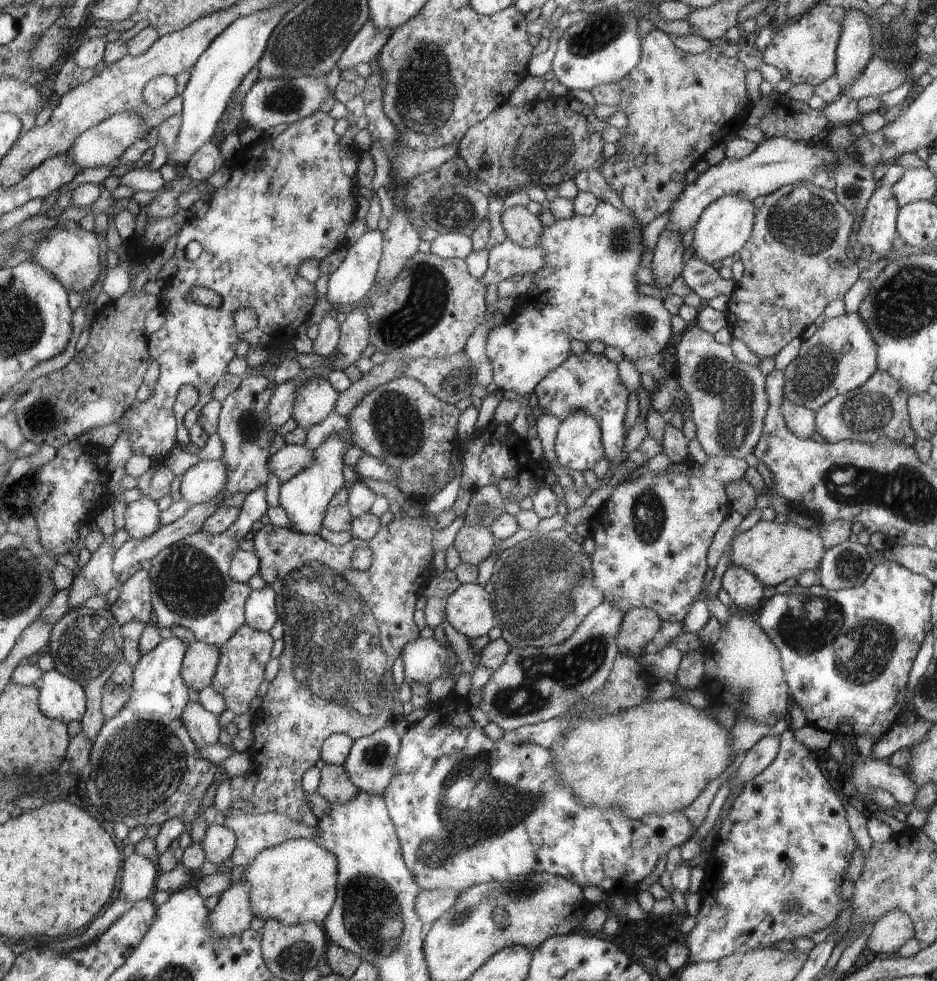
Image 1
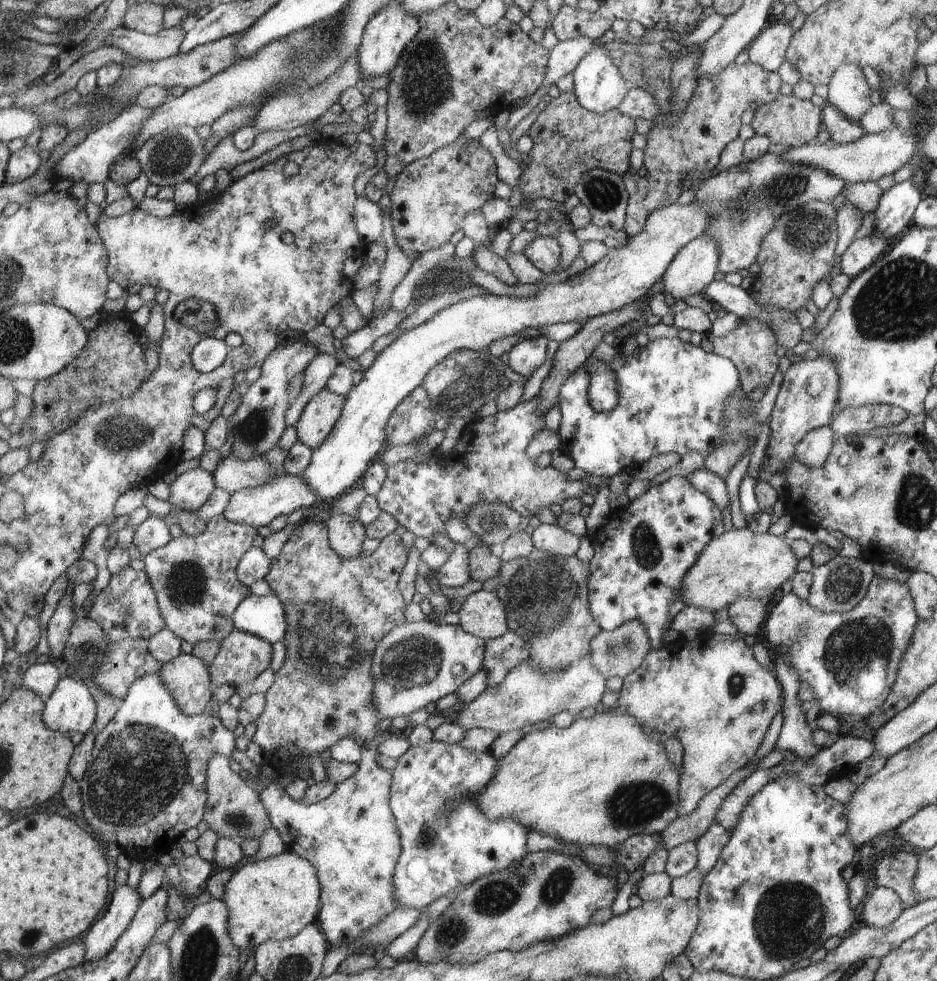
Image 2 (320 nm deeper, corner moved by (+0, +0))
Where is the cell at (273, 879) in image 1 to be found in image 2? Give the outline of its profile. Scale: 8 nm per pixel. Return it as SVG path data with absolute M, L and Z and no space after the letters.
M284 851L270 858L246 863L233 873L221 899L229 909L229 935L238 948L258 948L270 939L296 936L320 916L321 885L310 861Z

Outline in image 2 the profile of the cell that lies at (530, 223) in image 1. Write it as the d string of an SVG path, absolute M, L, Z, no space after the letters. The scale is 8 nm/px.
M552 237L535 238L526 245L523 253L544 274L552 274L561 268L561 243Z

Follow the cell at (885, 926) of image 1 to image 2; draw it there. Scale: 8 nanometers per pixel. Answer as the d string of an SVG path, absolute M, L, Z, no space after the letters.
M872 885L860 906L860 920L871 927L887 927L906 907L891 888Z

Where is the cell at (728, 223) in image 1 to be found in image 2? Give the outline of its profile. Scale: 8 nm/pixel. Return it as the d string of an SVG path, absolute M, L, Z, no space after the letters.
M700 235L691 240L662 275L663 293L676 301L702 293L714 281L719 260L720 252L714 239Z

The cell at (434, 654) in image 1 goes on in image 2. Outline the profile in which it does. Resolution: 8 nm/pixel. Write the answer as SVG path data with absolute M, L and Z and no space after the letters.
M406 621L377 645L378 652L373 652L373 705L380 719L408 717L427 704L437 703L484 667L485 640L467 633L460 625Z

